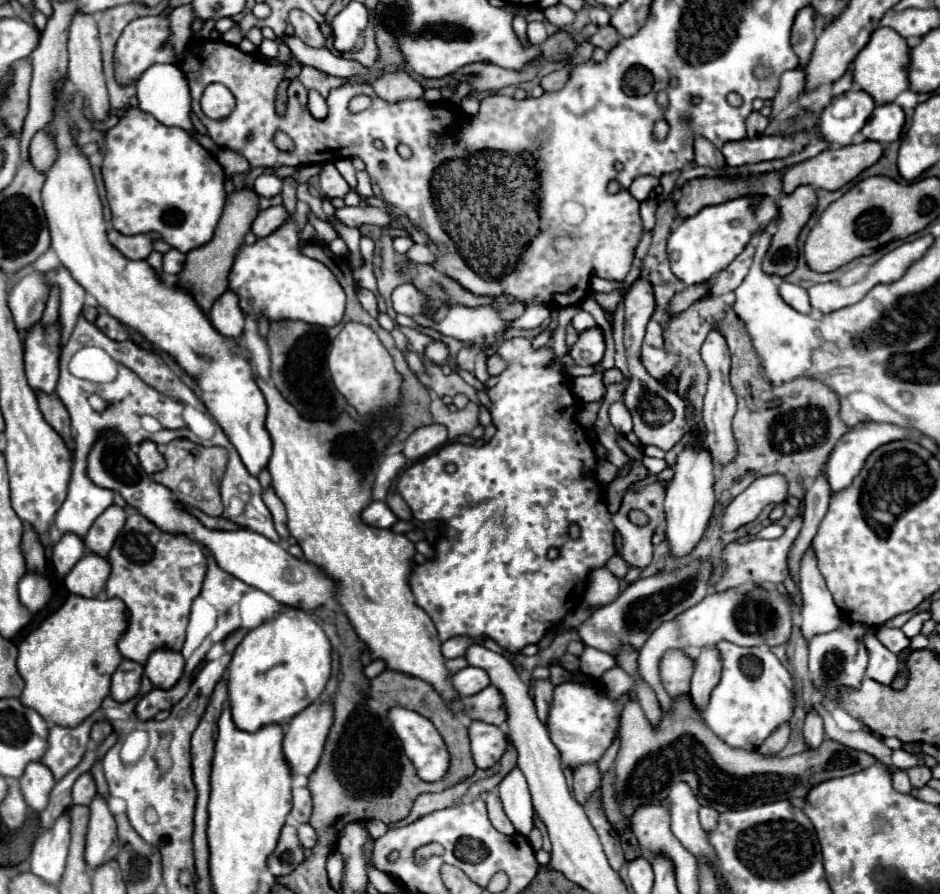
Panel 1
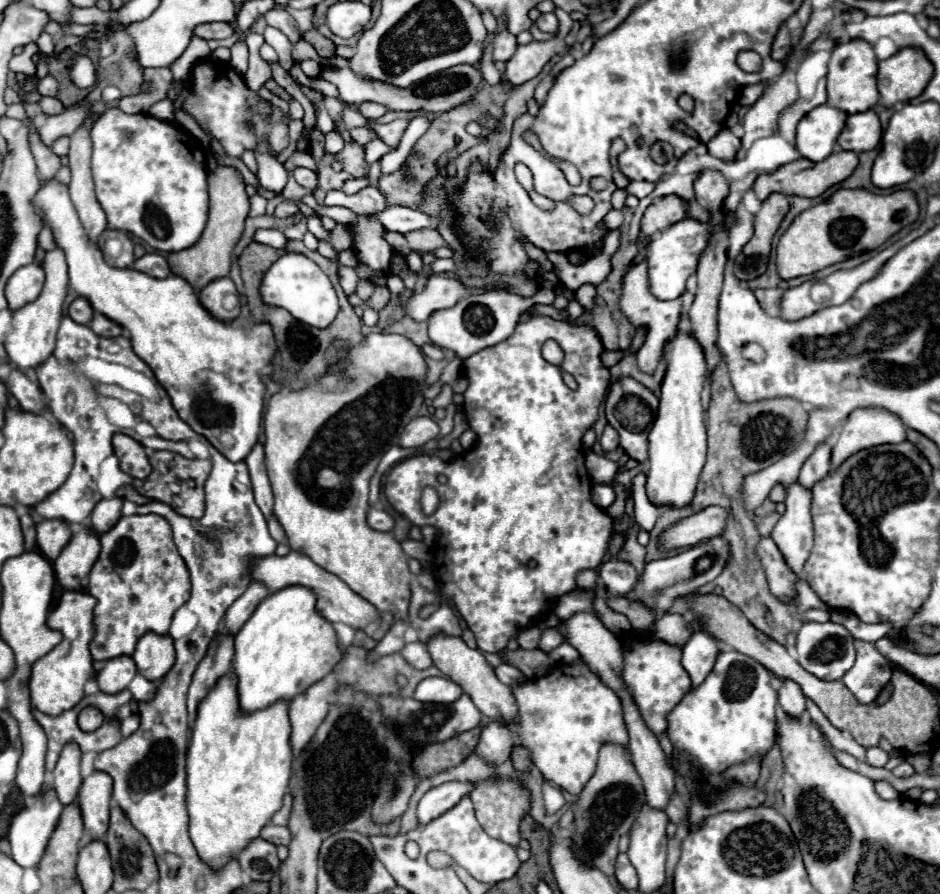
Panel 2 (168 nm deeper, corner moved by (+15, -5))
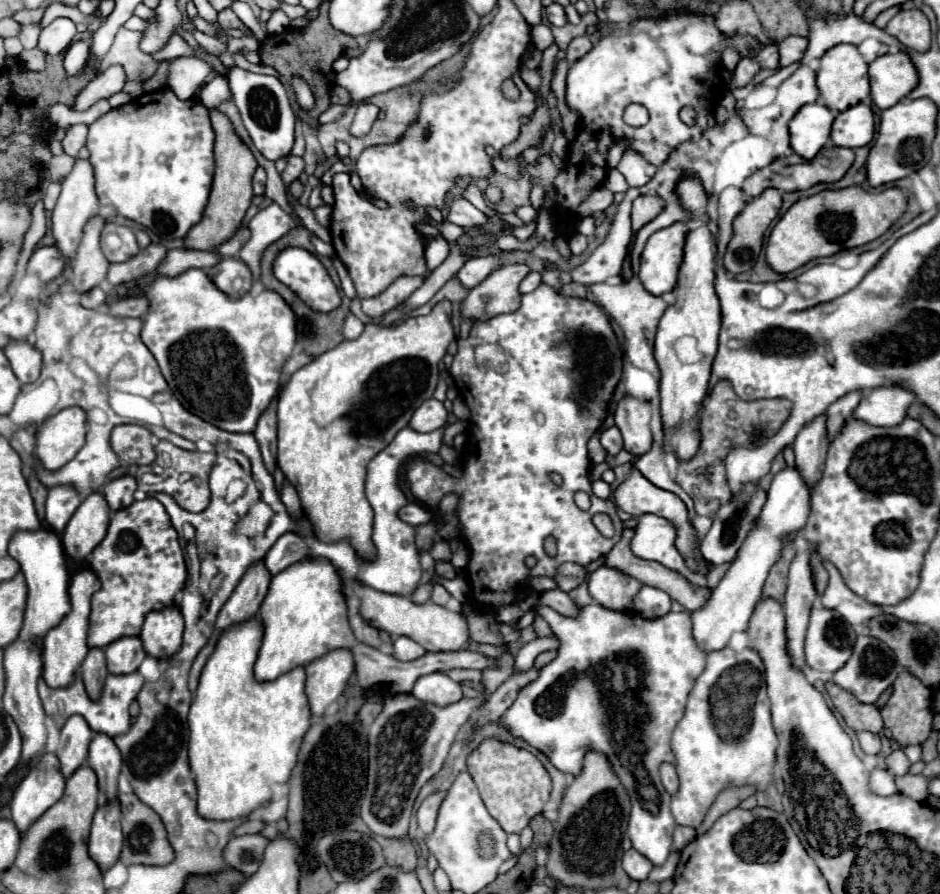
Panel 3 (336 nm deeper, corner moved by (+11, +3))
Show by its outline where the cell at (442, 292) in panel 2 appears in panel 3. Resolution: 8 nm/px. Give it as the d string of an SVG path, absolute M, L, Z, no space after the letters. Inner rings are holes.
M486 254L486 256L478 256L478 258L470 258L458 272L456 278L462 282L464 288L472 290L474 286L478 286L490 272L494 272L498 268L498 258L494 254Z

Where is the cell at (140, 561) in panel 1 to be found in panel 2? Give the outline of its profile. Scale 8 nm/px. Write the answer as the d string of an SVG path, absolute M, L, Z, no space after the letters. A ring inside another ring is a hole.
M134 514L122 516L118 524L100 536L102 552L94 562L88 576L88 592L98 600L94 608L94 626L96 634L90 642L90 654L94 660L108 660L116 656L130 656L136 648L136 642L146 632L168 634L174 612L188 600L188 568L176 550L172 540L170 524L158 514Z

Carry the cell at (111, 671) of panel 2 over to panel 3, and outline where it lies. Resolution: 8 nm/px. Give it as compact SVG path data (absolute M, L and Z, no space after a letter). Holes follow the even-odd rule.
M134 636L120 638L104 648L106 664L110 674L132 674L138 670L140 662L146 658L146 652L142 648L142 642Z

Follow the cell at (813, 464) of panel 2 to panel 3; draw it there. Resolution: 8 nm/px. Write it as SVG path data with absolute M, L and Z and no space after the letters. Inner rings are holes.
M850 392L828 408L828 412L826 412L828 440L834 440L840 434L840 428L844 428L844 420L848 420L848 416L854 412L858 402L860 402L860 392Z

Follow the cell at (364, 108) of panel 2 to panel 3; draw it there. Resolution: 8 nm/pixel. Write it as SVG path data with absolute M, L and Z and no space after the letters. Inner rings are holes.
M362 102L360 108L358 108L358 112L356 112L356 118L354 118L354 124L352 124L350 132L354 136L364 136L370 130L372 122L378 118L378 112L380 112L378 106L374 106L370 102Z

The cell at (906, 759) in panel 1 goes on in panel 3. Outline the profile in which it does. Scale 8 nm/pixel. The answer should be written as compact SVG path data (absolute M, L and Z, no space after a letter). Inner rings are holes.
M860 732L858 734L858 740L860 740L860 746L866 754L880 754L882 750L882 740L878 734L872 734L872 732Z

